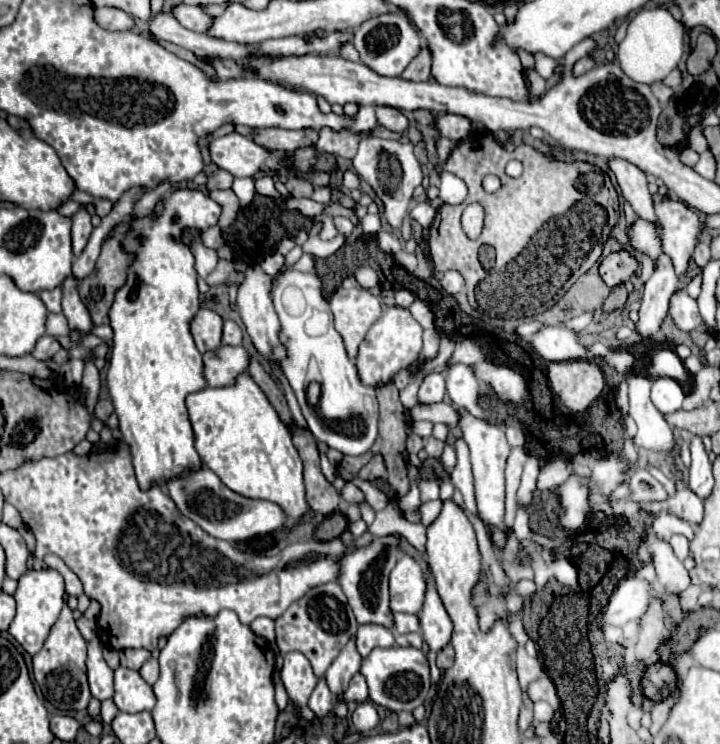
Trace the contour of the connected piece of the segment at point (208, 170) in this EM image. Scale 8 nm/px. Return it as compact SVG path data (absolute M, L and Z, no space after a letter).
M214 162L210 164L204 164L204 174L208 176L208 182L206 182L206 188L212 192L212 190L226 190L232 186L232 180L234 176L230 176L230 172L218 168Z

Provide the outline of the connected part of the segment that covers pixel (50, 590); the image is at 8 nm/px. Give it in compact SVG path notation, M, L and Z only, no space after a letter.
M48 568L48 570L28 570L18 580L18 590L14 594L16 604L18 604L18 612L16 612L16 618L10 624L10 634L22 644L22 648L28 654L36 654L42 648L50 628L58 620L60 610L62 610L64 590L66 590L64 588L64 578L54 568Z

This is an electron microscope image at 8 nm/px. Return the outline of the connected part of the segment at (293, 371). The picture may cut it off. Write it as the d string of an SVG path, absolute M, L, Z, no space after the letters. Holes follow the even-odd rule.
M288 270L282 274L280 282L272 290L274 294L274 310L280 316L282 334L280 340L284 342L288 356L282 360L284 376L288 378L302 414L308 422L310 432L316 440L326 442L330 448L340 450L348 456L360 456L370 450L378 434L378 402L376 390L364 386L358 378L354 362L346 356L344 342L334 328L332 312L328 302L322 298L322 284L316 274L304 274L298 270ZM310 382L318 382L322 388L320 400L316 406L310 406L306 400L306 390ZM352 418L360 418L364 422L364 432L358 438L348 438L342 432L332 430L332 422L348 422Z

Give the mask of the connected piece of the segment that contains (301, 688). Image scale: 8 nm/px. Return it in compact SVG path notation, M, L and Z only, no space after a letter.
M288 652L284 654L284 666L282 666L282 682L286 686L286 692L290 700L300 706L302 710L308 708L308 698L318 682L314 676L314 670L302 652Z

